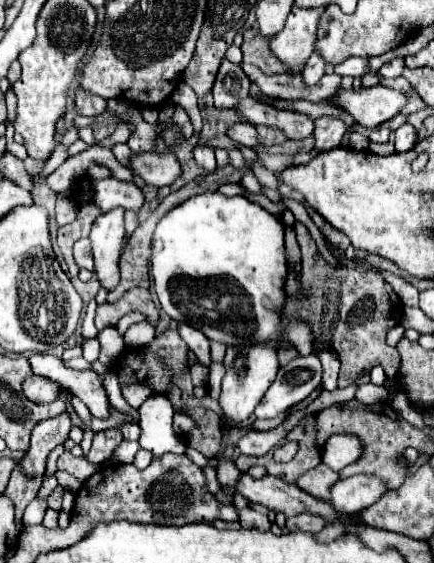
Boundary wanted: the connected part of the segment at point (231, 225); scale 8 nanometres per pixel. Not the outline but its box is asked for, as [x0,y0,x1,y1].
[151,192,339,380]

